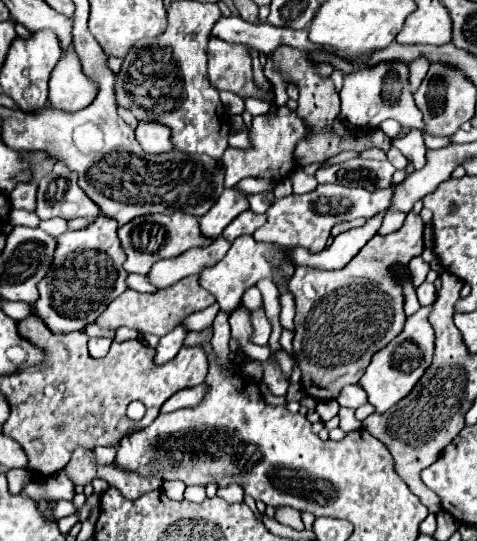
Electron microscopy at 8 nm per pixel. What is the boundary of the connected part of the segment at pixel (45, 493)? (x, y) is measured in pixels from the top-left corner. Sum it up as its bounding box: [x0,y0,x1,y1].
[24,472,76,500]

